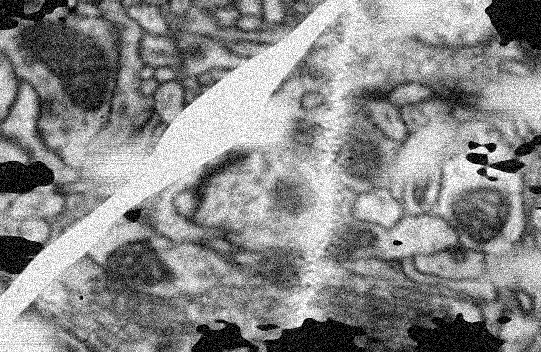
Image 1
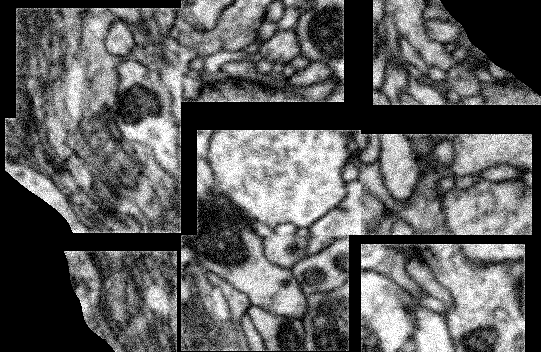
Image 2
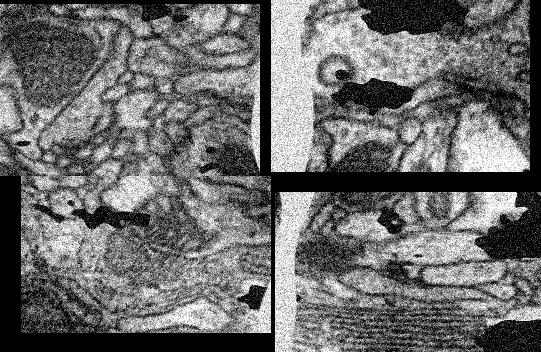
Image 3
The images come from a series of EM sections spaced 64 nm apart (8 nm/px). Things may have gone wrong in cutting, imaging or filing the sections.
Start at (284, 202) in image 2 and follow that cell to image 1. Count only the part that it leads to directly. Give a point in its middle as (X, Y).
(276, 196)

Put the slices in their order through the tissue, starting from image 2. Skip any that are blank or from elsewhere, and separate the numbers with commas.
2, 1, 3

